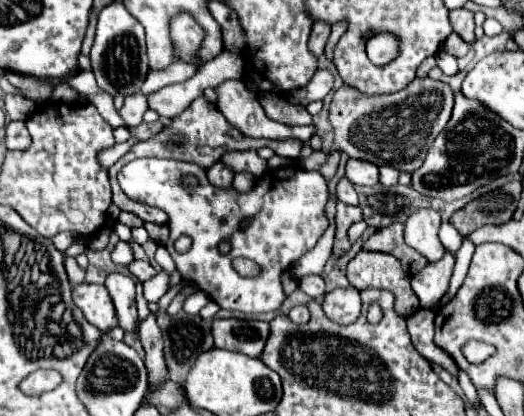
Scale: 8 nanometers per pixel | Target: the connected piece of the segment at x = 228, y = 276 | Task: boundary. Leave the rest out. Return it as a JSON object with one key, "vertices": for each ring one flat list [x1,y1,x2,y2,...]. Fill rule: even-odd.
{"vertices":[[138,158,130,164,126,164,118,172,118,184,124,190,124,194,136,202,156,206,164,210,170,218,170,238,166,242,166,250,174,258,182,278,190,278,200,290,208,292,214,302,220,304,220,308,226,310,238,310,238,312,272,312,278,310,286,294,282,292,280,286,280,274,288,270,308,248,312,248,320,236,328,228,328,218,326,218,326,202,328,202,328,186,326,180,322,178,320,172,308,172,296,166,288,166,282,170,268,170,262,178,256,180,254,188,248,194,238,194,234,188,222,190,216,188,208,182,206,172,190,162,180,162,180,160,160,160,160,158],[188,174,198,178,198,186,186,188,182,184,182,178],[248,220,248,226,242,228,242,222],[176,236,190,236,192,238,192,248,186,254,176,252,174,242],[220,240,228,240,232,250,228,254,220,254,218,244],[234,258,248,258,254,260,260,266,260,276,254,278,242,278,234,268,232,260]]}

